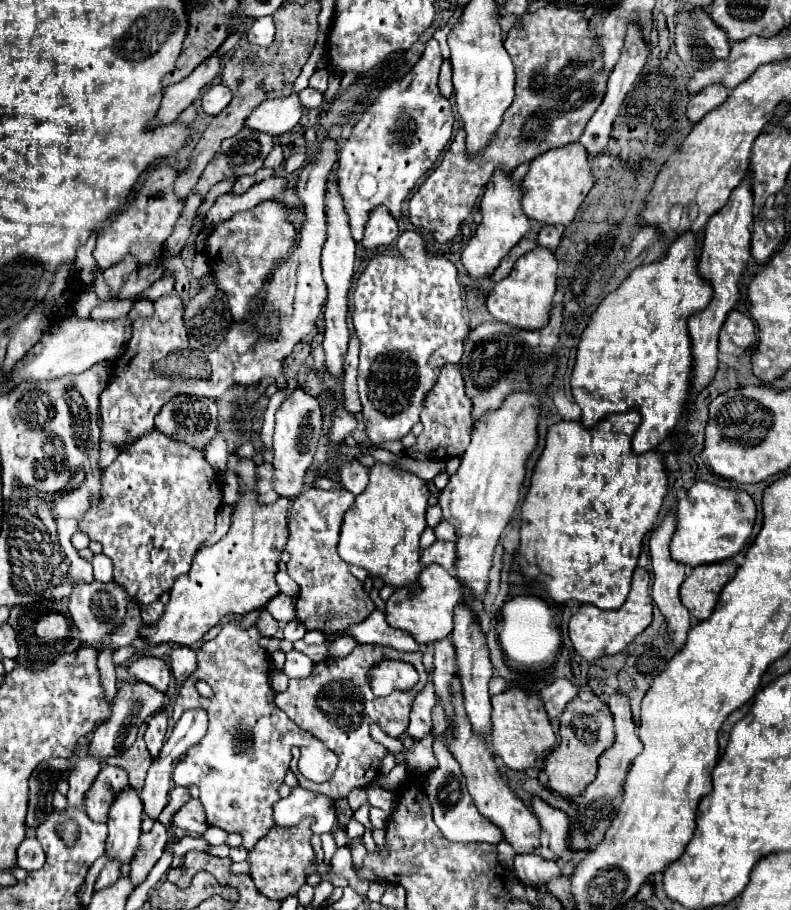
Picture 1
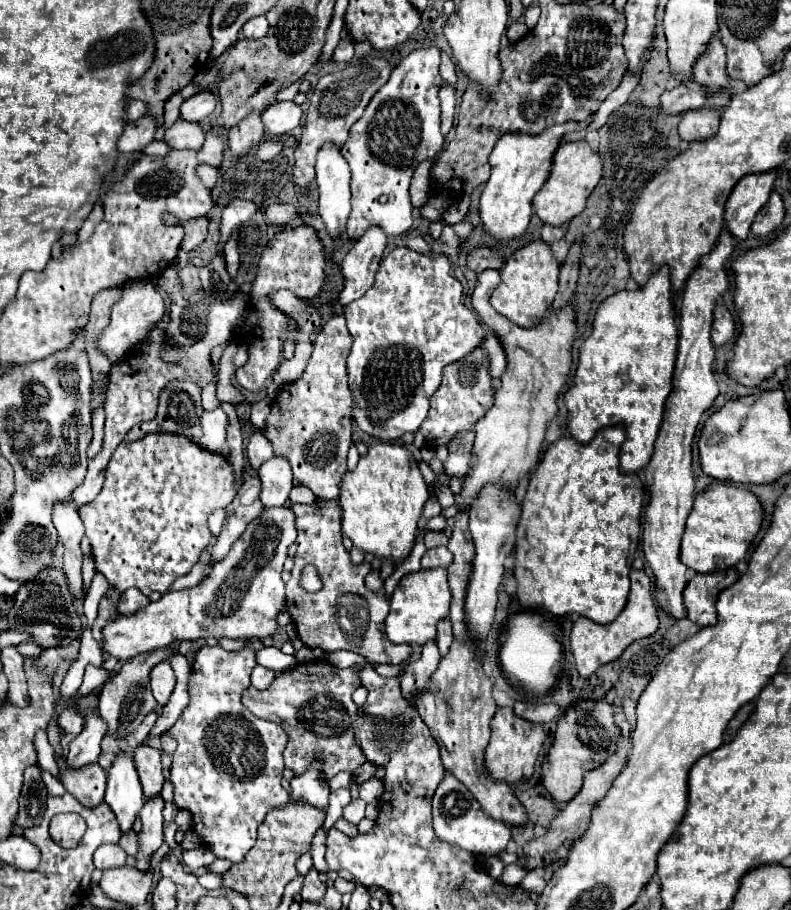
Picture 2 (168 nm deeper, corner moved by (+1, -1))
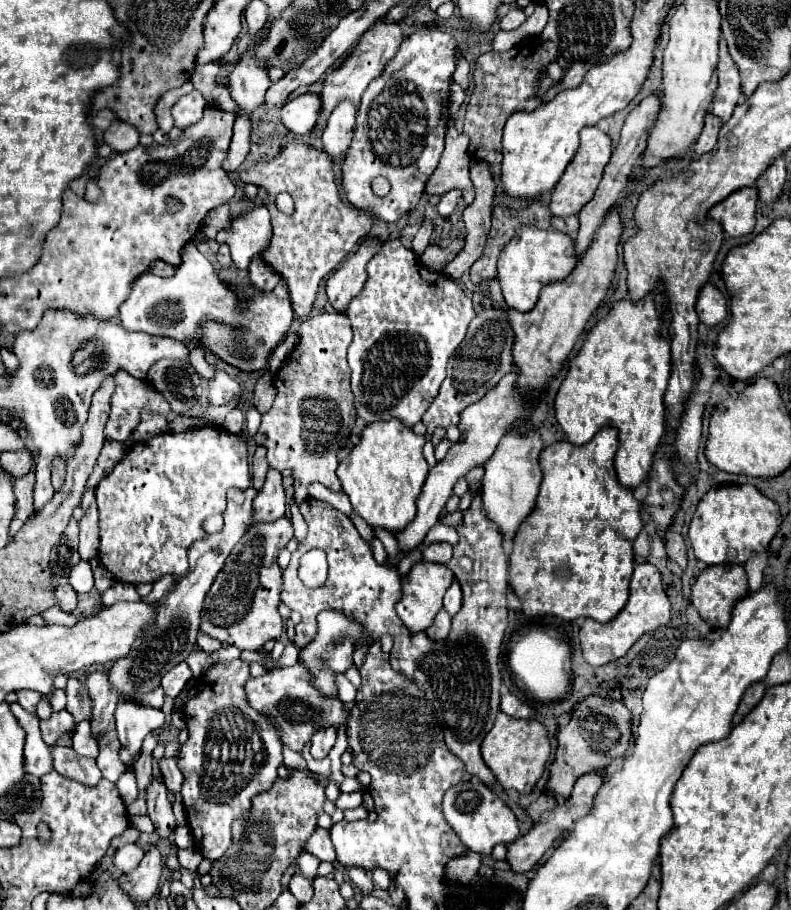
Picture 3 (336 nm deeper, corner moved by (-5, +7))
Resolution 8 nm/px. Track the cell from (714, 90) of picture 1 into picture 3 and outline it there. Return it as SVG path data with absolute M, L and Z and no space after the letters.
M707 113L707 117L705 117L705 127L703 127L699 139L695 141L693 151L695 151L697 155L709 153L709 151L715 147L715 143L717 143L719 129L721 129L721 121L719 121L713 113Z

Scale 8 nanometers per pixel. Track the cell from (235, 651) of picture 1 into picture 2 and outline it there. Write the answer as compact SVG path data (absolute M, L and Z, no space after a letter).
M203 645L195 653L193 671L189 677L189 705L183 709L179 721L169 729L169 735L177 739L169 777L175 787L175 805L193 813L191 829L217 857L225 857L231 863L243 861L247 851L255 845L257 829L265 821L265 815L271 809L279 809L289 803L287 791L281 787L281 755L289 741L287 731L279 723L227 723L227 719L243 717L247 713L245 705L241 703L241 693L249 689L251 669L255 665L255 651L251 647L241 651L225 651L219 645Z

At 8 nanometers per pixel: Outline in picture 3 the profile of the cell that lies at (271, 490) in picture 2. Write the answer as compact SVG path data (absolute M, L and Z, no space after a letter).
M269 469L263 489L253 499L251 525L277 521L285 513L287 513L287 501L285 501L285 489L281 485L281 473L277 469Z

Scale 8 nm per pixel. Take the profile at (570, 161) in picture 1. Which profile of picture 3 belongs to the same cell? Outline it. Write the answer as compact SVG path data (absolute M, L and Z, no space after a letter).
M585 127L581 129L581 147L577 151L577 155L573 157L573 161L567 165L563 177L559 179L559 183L553 189L551 195L551 213L557 217L569 217L569 215L577 215L581 211L581 207L585 207L593 195L595 189L603 177L603 167L607 165L609 157L613 153L613 145L607 133L603 133L599 127Z

